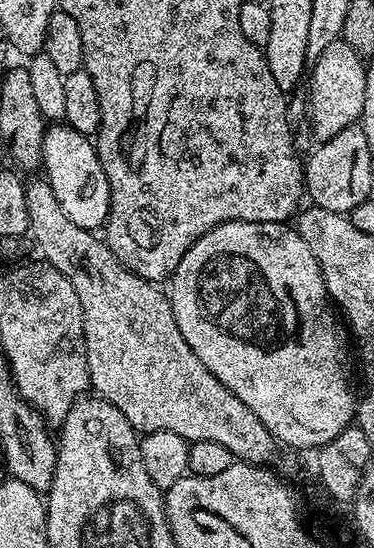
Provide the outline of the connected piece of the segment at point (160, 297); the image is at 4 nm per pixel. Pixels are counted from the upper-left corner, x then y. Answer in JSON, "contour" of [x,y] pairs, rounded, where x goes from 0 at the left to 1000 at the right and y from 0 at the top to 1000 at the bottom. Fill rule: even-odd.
{"contour":[[[83,325],[70,330],[67,369],[78,376],[80,436],[94,436],[104,460],[123,480],[136,482],[206,529],[206,544],[217,544],[222,568],[222,608],[227,609],[227,639],[233,641],[233,666],[243,684],[243,708],[273,728],[286,730],[361,779],[364,790],[449,788],[484,792],[503,807],[580,807],[580,814],[602,814],[612,828],[628,832],[631,841],[652,847],[711,849],[735,832],[741,807],[719,785],[505,639],[505,624],[484,617],[484,602],[473,597],[473,580],[463,580],[463,558],[449,535],[436,533],[422,516],[377,507],[356,500],[291,456],[291,449],[273,436],[265,438],[241,416],[206,412],[163,383],[163,369],[152,369],[152,354],[142,354],[142,339],[131,339],[123,325]]]}

